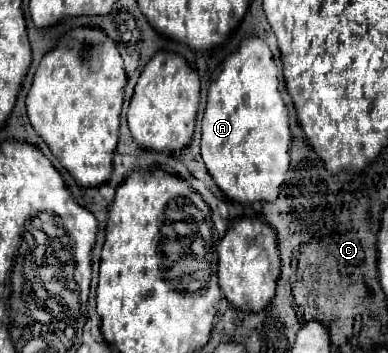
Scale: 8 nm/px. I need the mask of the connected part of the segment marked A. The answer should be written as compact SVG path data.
M246 37L238 49L222 61L222 73L208 89L208 103L202 117L202 159L224 195L232 201L252 203L252 201L274 201L278 189L284 183L284 173L288 169L290 145L290 127L288 127L288 109L278 91L276 67L268 45L260 37Z

